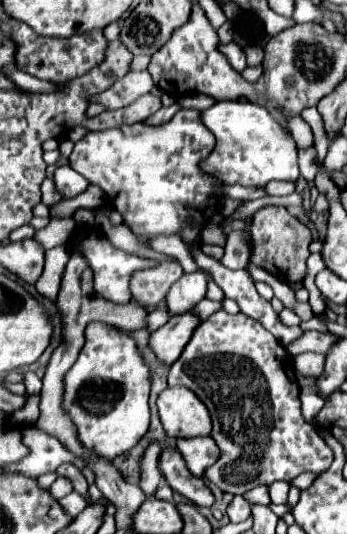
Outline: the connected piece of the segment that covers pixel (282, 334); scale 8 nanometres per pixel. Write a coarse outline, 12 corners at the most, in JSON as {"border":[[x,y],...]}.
{"border":[[194,249],[224,297],[258,319],[284,347],[302,337],[300,327],[280,323],[244,269],[232,271]]}

